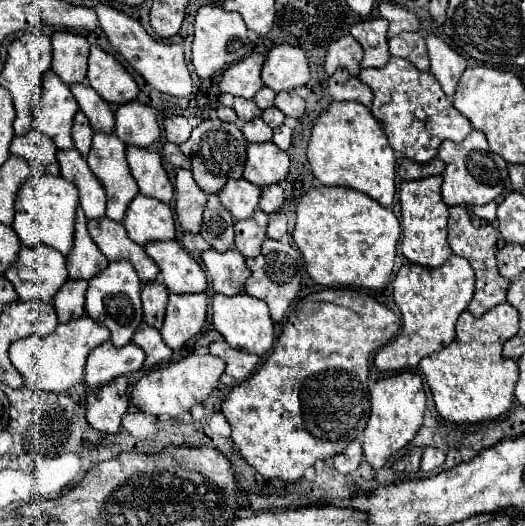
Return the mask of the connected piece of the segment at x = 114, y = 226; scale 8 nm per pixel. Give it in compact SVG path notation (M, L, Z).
M103 217L99 221L89 221L87 227L91 239L107 257L107 261L129 261L143 283L151 283L157 279L157 265L151 261L151 257L147 257L143 247L139 247L127 237L123 223Z

